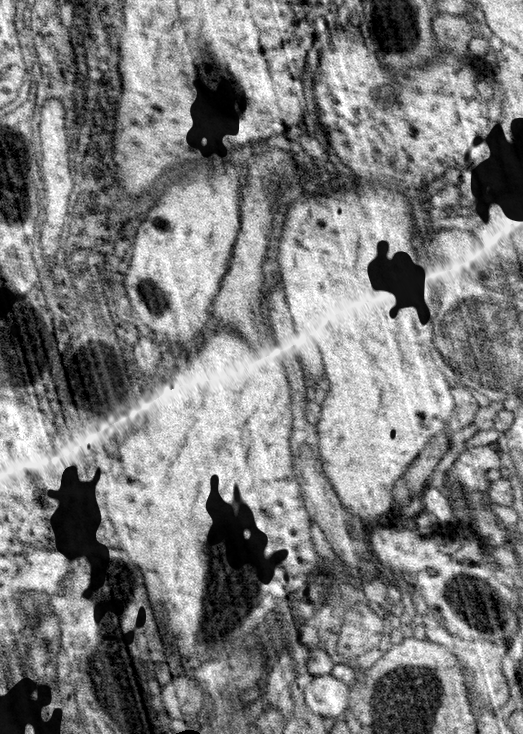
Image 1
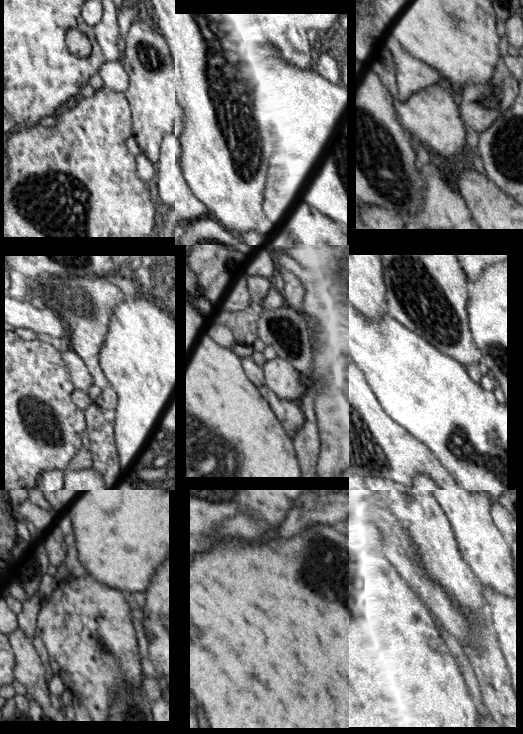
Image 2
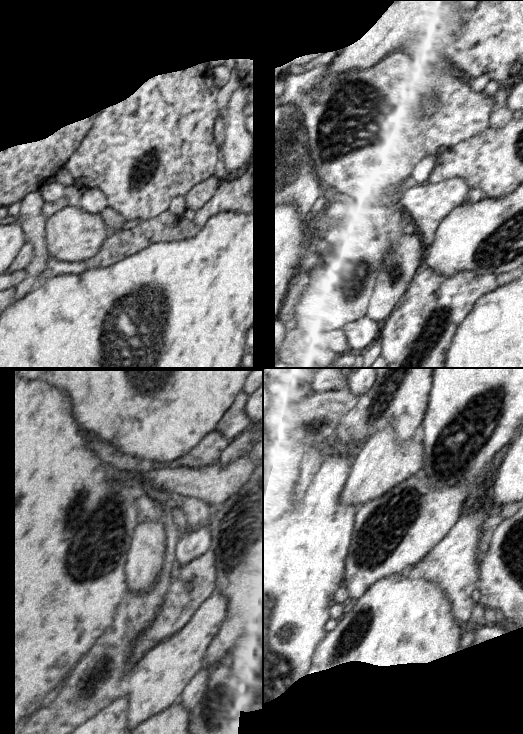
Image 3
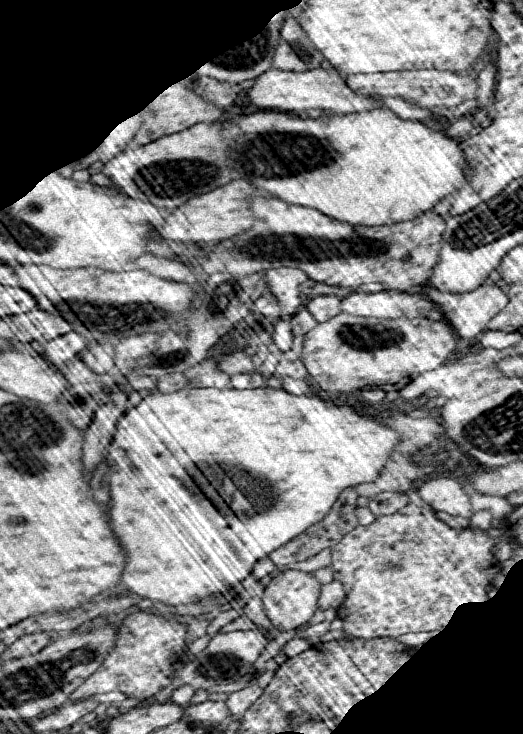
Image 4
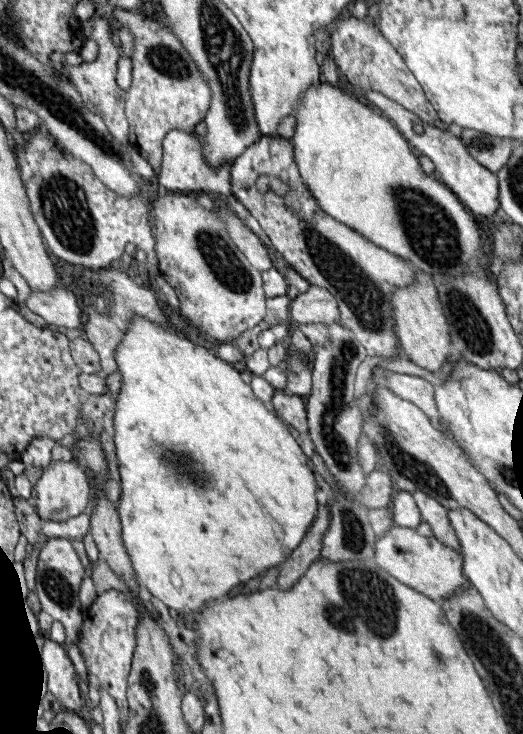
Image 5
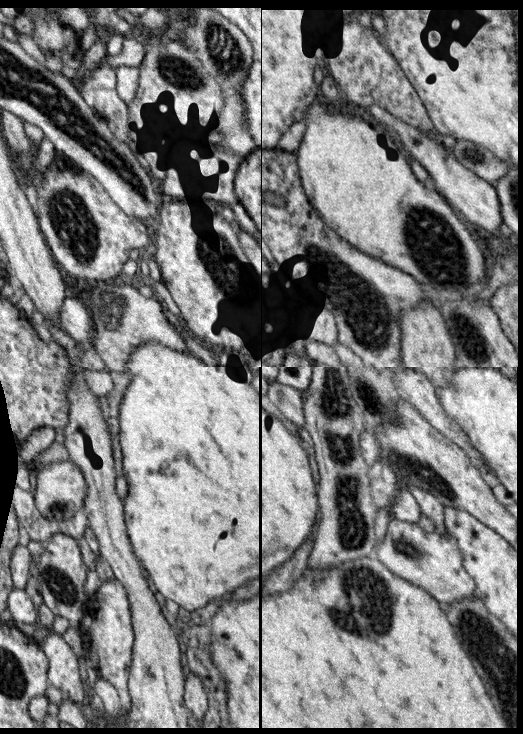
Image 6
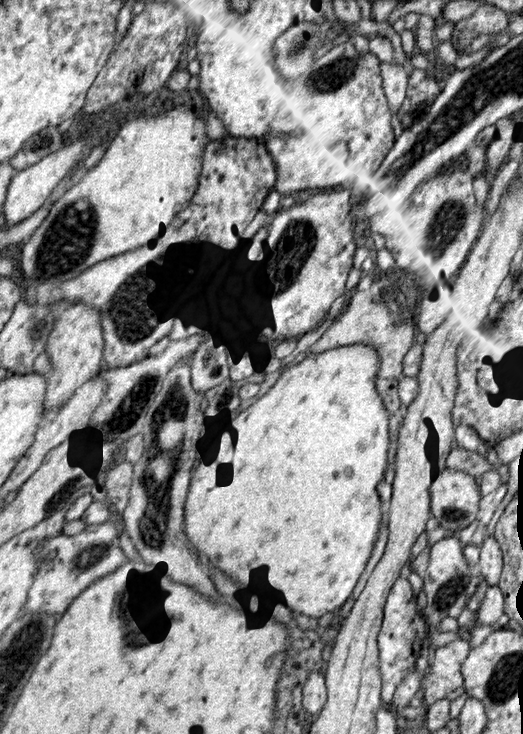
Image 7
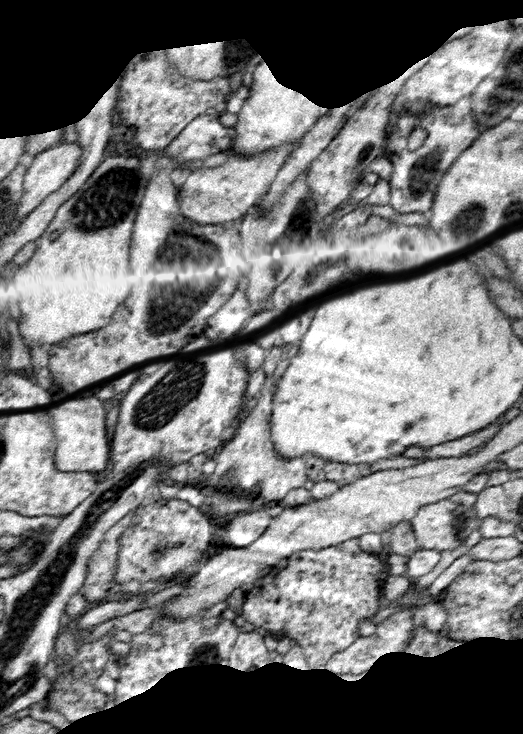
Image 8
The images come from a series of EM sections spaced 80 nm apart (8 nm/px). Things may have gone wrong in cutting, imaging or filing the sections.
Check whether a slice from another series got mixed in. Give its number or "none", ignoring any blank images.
1

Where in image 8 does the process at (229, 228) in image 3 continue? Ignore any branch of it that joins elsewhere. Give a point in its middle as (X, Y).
(413, 349)

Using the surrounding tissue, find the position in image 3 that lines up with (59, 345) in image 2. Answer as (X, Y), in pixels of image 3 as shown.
(220, 159)

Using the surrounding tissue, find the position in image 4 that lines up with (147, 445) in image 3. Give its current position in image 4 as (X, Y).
(136, 440)

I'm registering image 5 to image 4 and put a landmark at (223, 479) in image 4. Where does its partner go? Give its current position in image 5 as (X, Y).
(197, 466)

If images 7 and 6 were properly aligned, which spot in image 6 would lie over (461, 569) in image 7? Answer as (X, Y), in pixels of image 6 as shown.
(54, 566)

